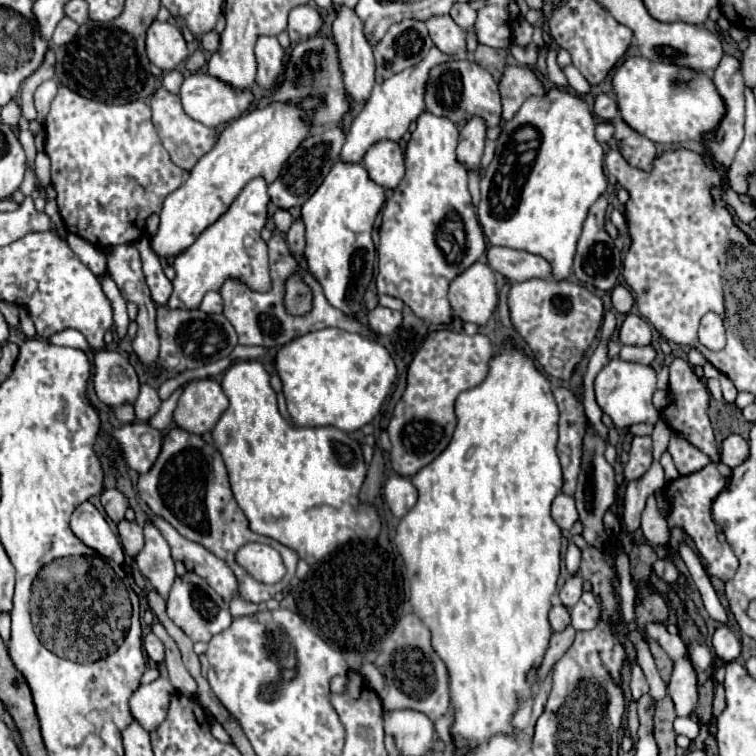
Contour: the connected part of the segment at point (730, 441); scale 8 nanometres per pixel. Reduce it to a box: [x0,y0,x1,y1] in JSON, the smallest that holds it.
[721,435,749,469]

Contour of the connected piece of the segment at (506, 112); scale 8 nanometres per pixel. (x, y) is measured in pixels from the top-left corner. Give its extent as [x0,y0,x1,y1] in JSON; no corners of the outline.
[499,65,545,119]

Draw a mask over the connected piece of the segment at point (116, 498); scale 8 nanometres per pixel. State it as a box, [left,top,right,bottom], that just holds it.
[101,489,127,523]

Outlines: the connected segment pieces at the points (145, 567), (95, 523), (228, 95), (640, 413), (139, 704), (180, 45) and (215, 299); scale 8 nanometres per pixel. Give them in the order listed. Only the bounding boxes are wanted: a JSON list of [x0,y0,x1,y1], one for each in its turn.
[[135,519,177,597],[71,501,123,563],[179,73,255,127],[595,357,659,429],[129,675,175,731],[147,21,187,71],[201,291,223,313]]

